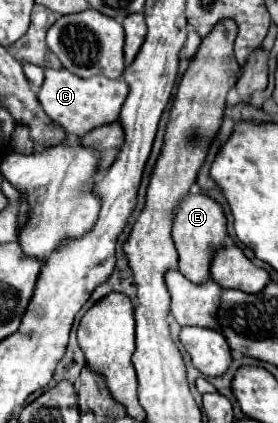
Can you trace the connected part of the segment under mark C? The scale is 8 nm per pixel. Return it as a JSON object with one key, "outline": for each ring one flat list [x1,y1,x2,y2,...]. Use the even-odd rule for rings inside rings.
{"outline":[[45,68,45,80,43,80,43,86,41,86,37,98,39,98,39,104,43,106,45,114,55,124,61,124,61,128,65,132,85,136,89,130,97,128,105,122,117,120,127,92,129,92,129,88,127,88,125,80,111,80,111,78,103,78,103,76,77,78,67,68,61,68,61,70]]}

